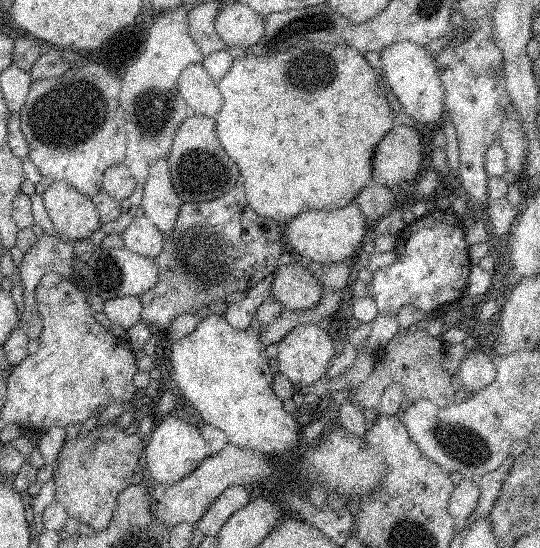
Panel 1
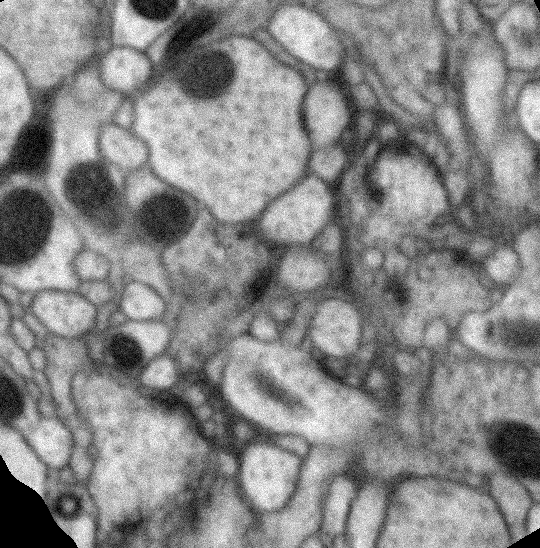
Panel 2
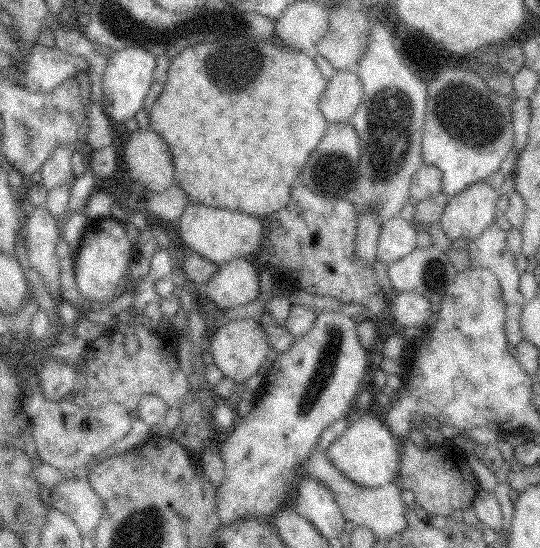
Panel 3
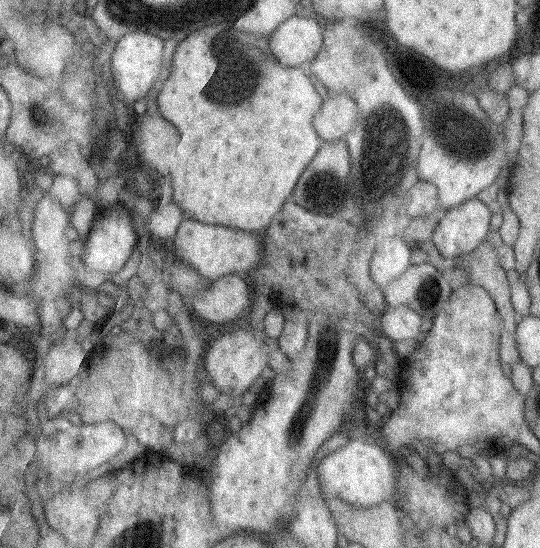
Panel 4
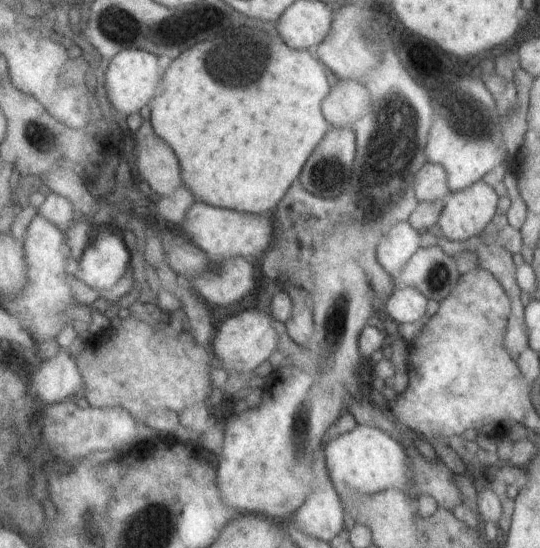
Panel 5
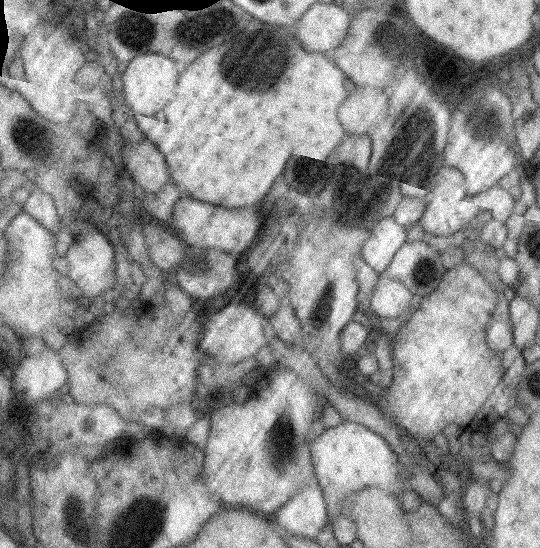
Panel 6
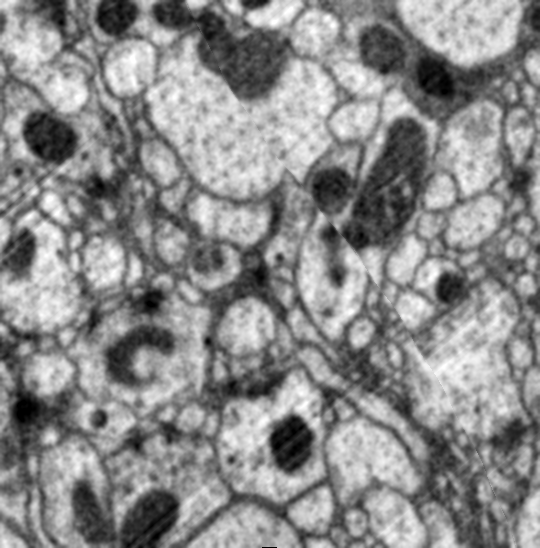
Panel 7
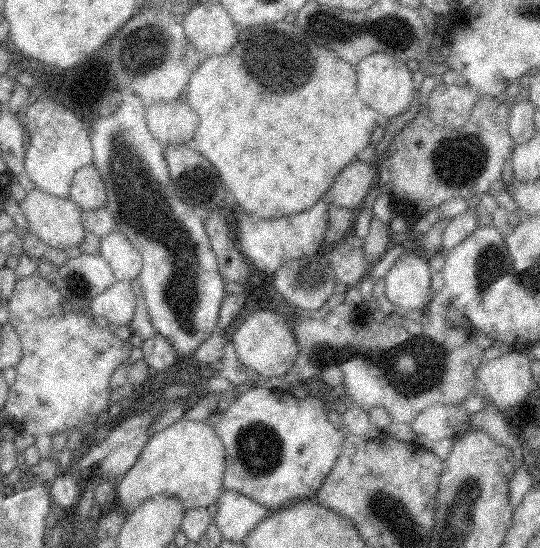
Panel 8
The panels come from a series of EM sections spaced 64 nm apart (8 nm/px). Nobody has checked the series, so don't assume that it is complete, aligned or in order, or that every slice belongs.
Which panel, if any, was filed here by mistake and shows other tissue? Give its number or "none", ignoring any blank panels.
none

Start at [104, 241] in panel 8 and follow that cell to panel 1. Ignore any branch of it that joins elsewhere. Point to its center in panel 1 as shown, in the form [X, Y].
[142, 236]

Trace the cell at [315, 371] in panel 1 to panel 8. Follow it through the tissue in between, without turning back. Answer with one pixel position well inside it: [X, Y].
[266, 342]

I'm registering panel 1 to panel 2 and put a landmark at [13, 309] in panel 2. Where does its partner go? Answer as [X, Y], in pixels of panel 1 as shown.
[27, 184]

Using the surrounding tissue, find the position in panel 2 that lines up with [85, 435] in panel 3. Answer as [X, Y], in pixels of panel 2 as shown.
[508, 330]

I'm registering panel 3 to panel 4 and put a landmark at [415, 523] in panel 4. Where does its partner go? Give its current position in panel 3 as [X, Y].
[422, 506]

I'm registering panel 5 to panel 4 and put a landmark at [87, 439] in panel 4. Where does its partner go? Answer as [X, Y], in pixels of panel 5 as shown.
[94, 422]

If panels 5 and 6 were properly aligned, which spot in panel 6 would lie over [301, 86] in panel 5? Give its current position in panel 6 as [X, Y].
[317, 91]

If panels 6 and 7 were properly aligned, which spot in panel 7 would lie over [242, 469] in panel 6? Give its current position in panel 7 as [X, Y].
[252, 463]

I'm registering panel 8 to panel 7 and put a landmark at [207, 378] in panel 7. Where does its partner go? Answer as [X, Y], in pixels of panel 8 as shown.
[343, 381]

